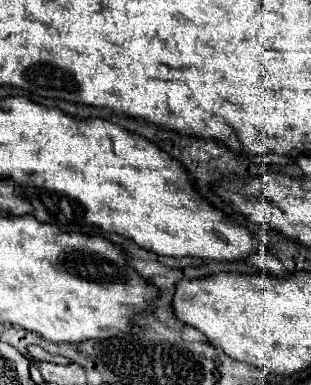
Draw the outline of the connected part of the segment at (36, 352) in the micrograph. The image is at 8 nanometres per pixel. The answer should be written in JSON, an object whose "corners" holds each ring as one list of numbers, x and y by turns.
{"corners":[[28,346,26,352,28,352,28,356,30,356,34,362,46,360,46,362,56,362,56,364,68,364,66,358,62,358,62,356,52,356,52,354,48,354,46,350,42,350,40,346]]}

